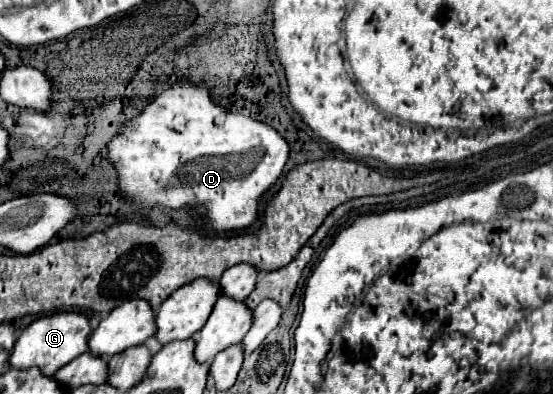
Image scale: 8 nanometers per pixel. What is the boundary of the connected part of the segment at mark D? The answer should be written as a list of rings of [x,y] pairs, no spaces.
[[[177,81],[171,89],[157,95],[133,121],[123,127],[123,133],[109,143],[109,157],[119,173],[119,189],[125,197],[141,207],[163,205],[169,209],[195,207],[209,215],[205,231],[229,233],[249,227],[257,217],[261,195],[279,179],[289,157],[287,141],[271,127],[239,113],[225,113],[215,105],[209,91],[189,81]]]

